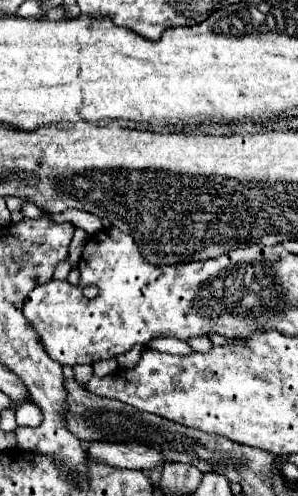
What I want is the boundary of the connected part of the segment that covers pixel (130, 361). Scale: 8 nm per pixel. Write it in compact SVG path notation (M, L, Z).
M133 346L129 352L117 356L119 368L135 368L137 366L137 360L141 358L141 352L143 352L143 346Z

